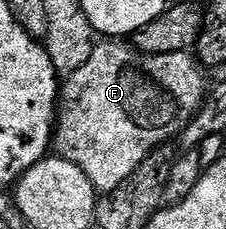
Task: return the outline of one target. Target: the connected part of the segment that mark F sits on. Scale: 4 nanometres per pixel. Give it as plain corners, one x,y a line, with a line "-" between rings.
107,39
96,44
89,63
73,71
62,82
53,126
53,149
58,156
81,167
100,194
106,195
121,187
146,157
164,144
167,128
183,116
190,118
204,101
209,84
203,78
204,66
190,52
153,55
136,49
134,44

